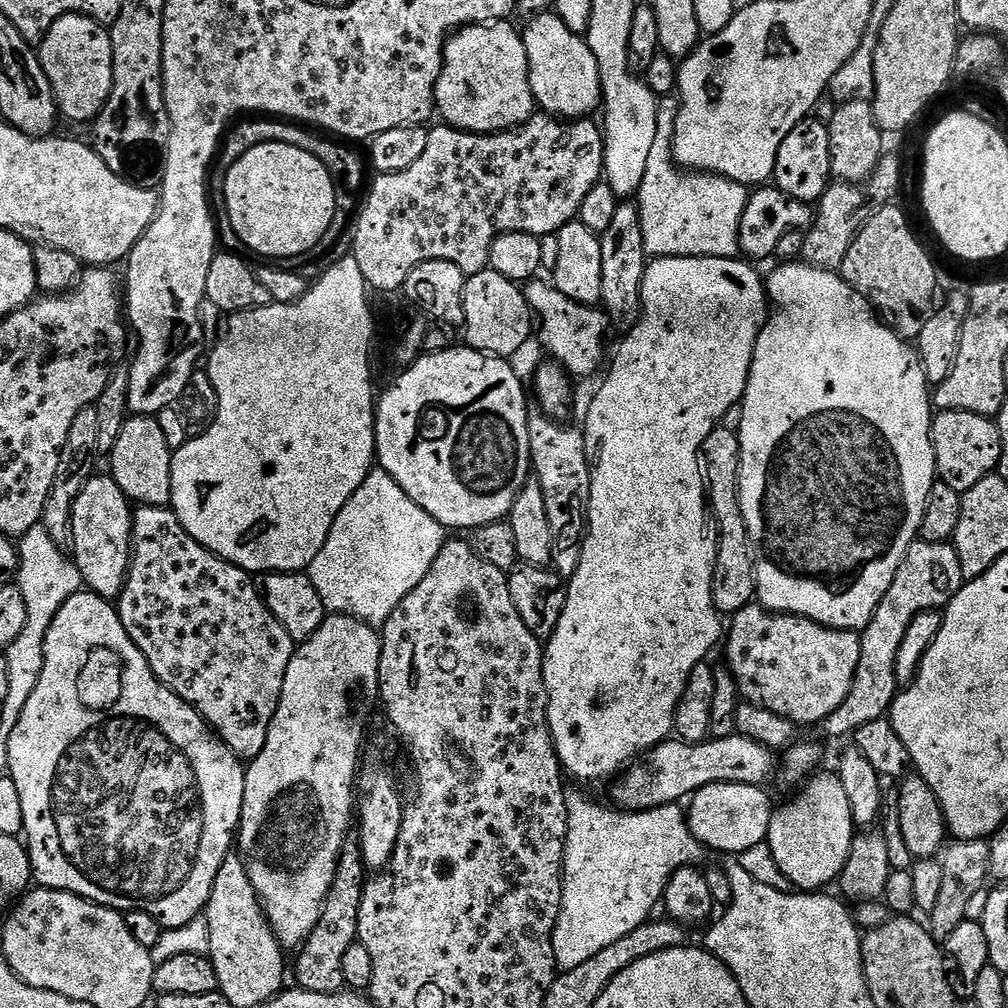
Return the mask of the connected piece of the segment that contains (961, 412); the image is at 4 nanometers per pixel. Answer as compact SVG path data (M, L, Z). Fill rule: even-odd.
M946 408L937 411L932 418L932 445L936 459L936 474L954 486L961 494L970 490L986 476L991 476L1000 467L1002 442L1000 425L993 417L980 412L968 412L965 408Z

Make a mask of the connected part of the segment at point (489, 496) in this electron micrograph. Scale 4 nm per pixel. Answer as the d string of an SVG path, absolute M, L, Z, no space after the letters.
M453 346L444 352L430 352L421 355L403 369L404 373L385 390L379 393L376 405L376 459L379 467L384 469L426 514L430 514L445 530L452 528L468 528L475 530L482 526L502 520L514 506L514 498L522 490L524 483L530 479L532 472L532 455L530 454L530 430L528 429L528 409L530 400L524 397L524 384L520 376L511 368L509 361L502 356L490 356L486 352L479 352L477 348L467 346Z

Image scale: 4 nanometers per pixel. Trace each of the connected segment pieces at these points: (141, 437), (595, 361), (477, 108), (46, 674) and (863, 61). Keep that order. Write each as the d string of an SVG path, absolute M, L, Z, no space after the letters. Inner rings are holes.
M129 415L128 421L122 426L122 434L118 434L118 442L114 442L114 450L110 454L110 475L114 482L118 482L122 494L129 501L140 506L150 504L167 508L172 503L173 451L166 444L166 437L162 434L157 417L148 415Z
M541 278L527 281L526 295L533 313L544 323L544 344L557 363L564 365L573 377L588 376L596 372L605 363L604 335L610 329L609 321L599 307L579 304L574 298L566 298L551 283Z
M508 22L466 24L451 33L444 42L444 65L436 83L436 112L444 115L443 123L463 132L504 132L524 124L537 111L536 99L530 90L528 55L524 37Z
M81 590L61 606L46 634L44 665L38 686L34 686L34 694L26 698L26 706L22 706L22 714L16 717L11 728L6 749L6 772L14 786L18 786L18 798L22 798L23 835L28 836L26 847L32 860L32 875L39 887L73 892L107 908L141 908L160 923L161 929L184 926L207 909L208 899L214 890L214 878L218 878L218 870L233 851L238 836L246 794L246 768L240 757L225 746L207 722L182 698L178 698L178 694L170 691L156 677L154 670L150 670L148 660L126 634L119 611L109 601L95 592Z
M871 39L861 41L855 54L843 64L834 74L830 85L830 96L836 100L848 100L840 104L832 112L832 117L827 117L826 123L830 134L830 166L832 176L840 182L863 182L881 156L885 153L885 133L881 132L875 124L874 110L869 101L875 91L874 56L876 45ZM861 96L864 100L852 100Z

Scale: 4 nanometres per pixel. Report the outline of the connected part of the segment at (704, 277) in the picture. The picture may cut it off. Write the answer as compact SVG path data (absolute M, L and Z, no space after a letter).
M661 256L653 259L649 263L648 269L644 272L642 278L642 294L640 295L640 319L635 324L627 329L628 337L620 344L620 349L616 352L616 357L607 365L608 377L604 380L604 385L596 392L596 397L592 400L592 405L588 408L588 417L582 423L582 431L584 433L584 440L588 443L589 453L594 454L594 463L592 464L592 481L590 482L590 502L588 503L588 527L584 537L584 549L582 550L582 558L578 562L578 570L567 581L566 587L568 593L566 594L566 606L562 610L562 618L558 618L558 626L554 630L554 634L546 642L544 648L544 685L546 686L546 694L548 695L548 725L552 731L552 741L556 747L556 753L560 759L561 769L569 777L572 776L576 780L604 780L607 776L615 777L625 766L632 763L633 760L641 757L649 749L656 747L661 741L669 739L673 735L676 726L676 707L686 690L686 682L690 678L690 674L694 670L694 666L705 663L709 659L708 651L715 646L716 643L721 643L722 640L722 624L720 628L720 620L722 620L721 613L716 611L714 606L714 598L712 597L712 575L714 574L714 566L716 565L716 541L718 533L714 527L713 521L710 519L710 505L708 503L708 494L706 491L706 477L702 467L702 449L706 438L710 434L710 430L714 430L720 423L723 416L726 414L728 408L734 404L739 404L744 399L744 391L748 385L748 375L750 374L750 366L752 365L752 355L754 354L754 346L756 339L760 333L762 325L766 320L766 308L764 312L764 304L766 305L766 284L752 268L753 265L744 258L733 258L727 256L726 258L706 258L705 256Z

